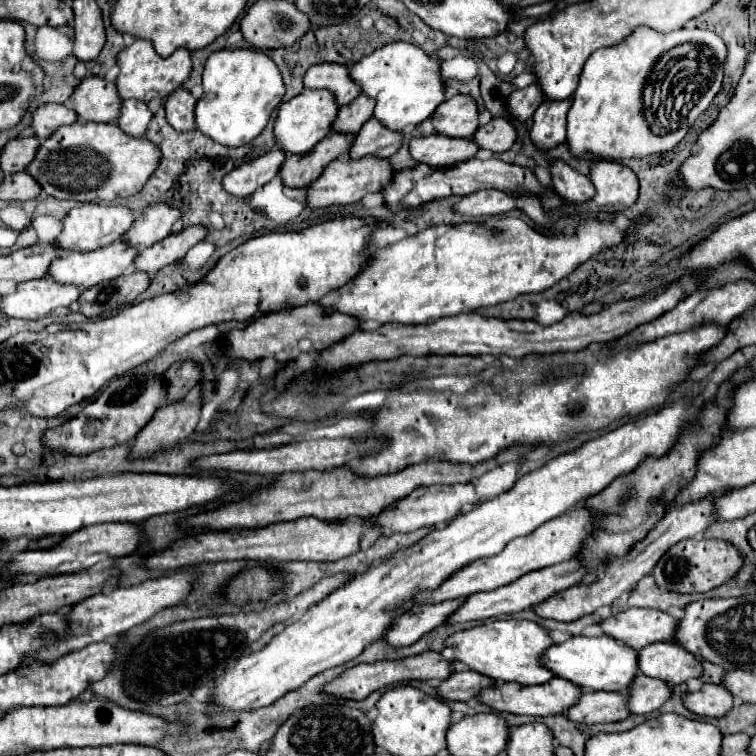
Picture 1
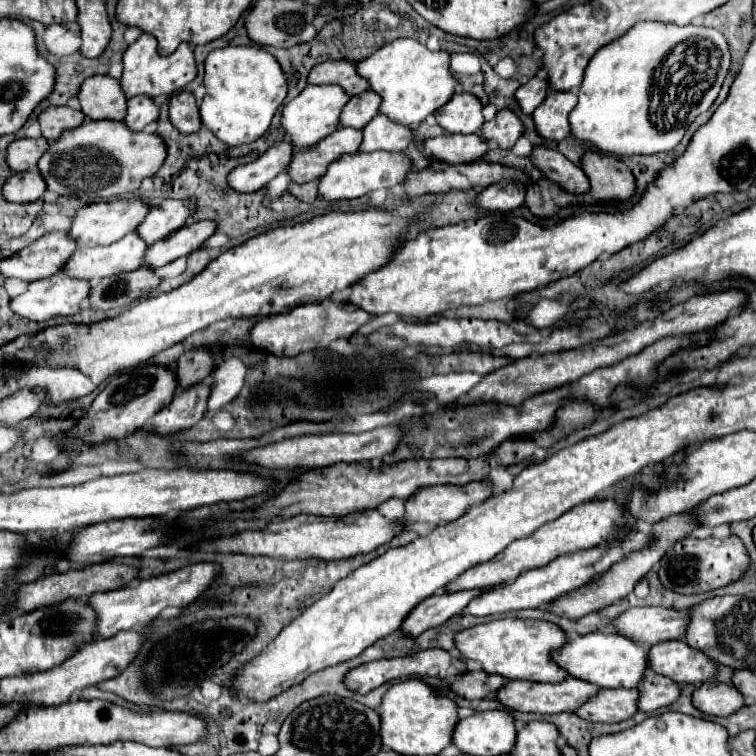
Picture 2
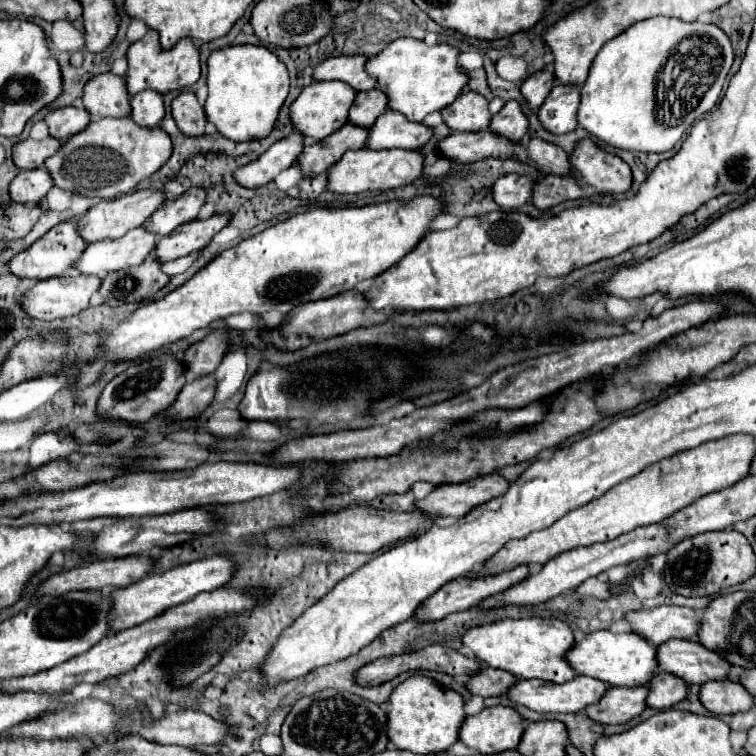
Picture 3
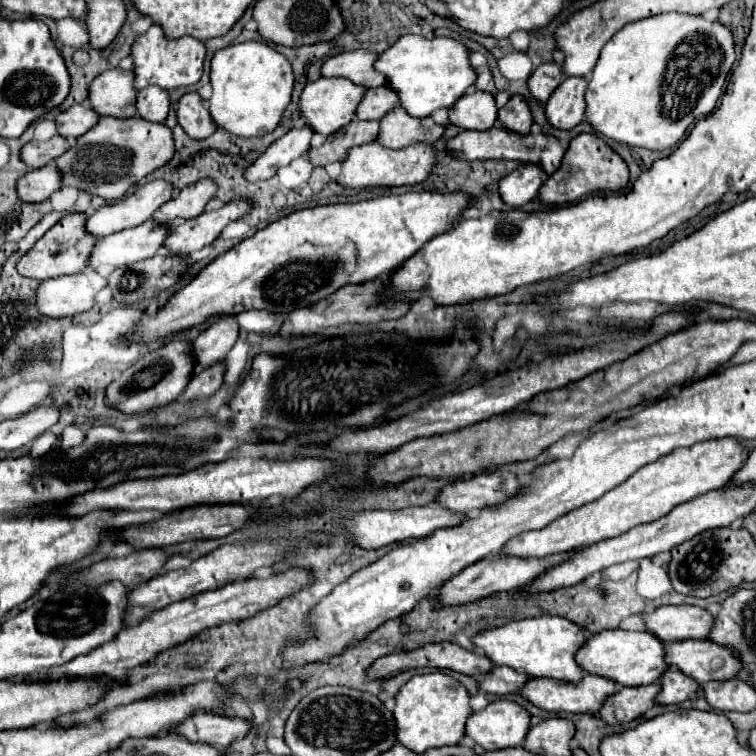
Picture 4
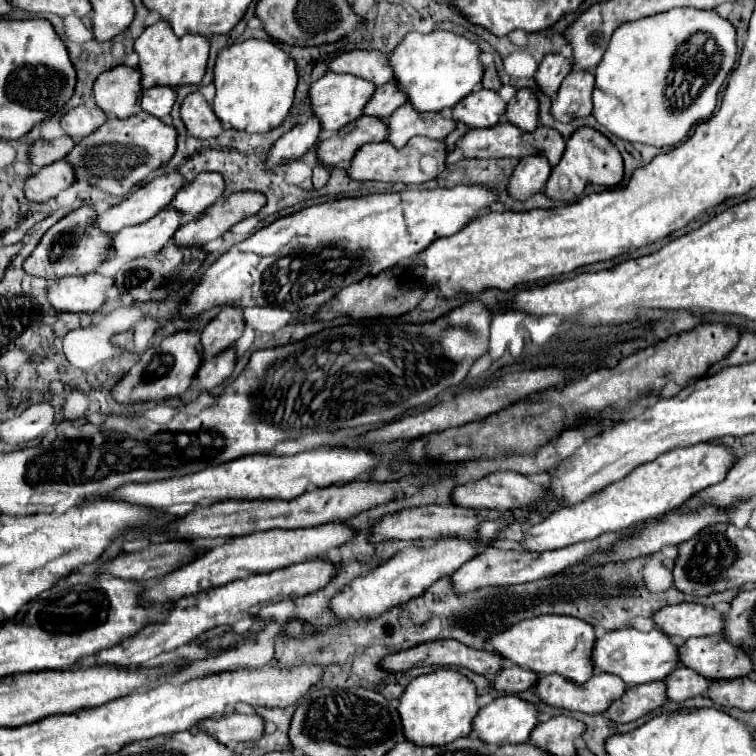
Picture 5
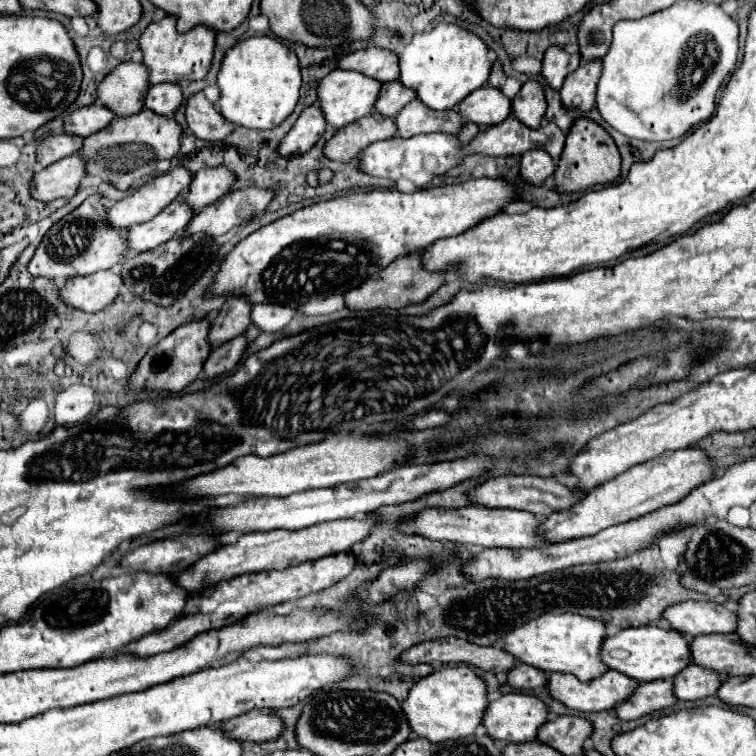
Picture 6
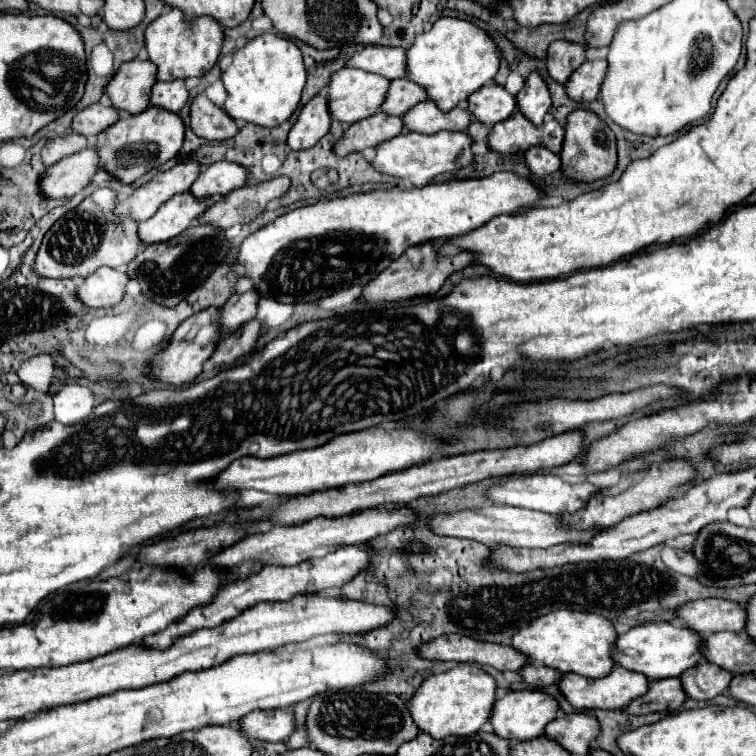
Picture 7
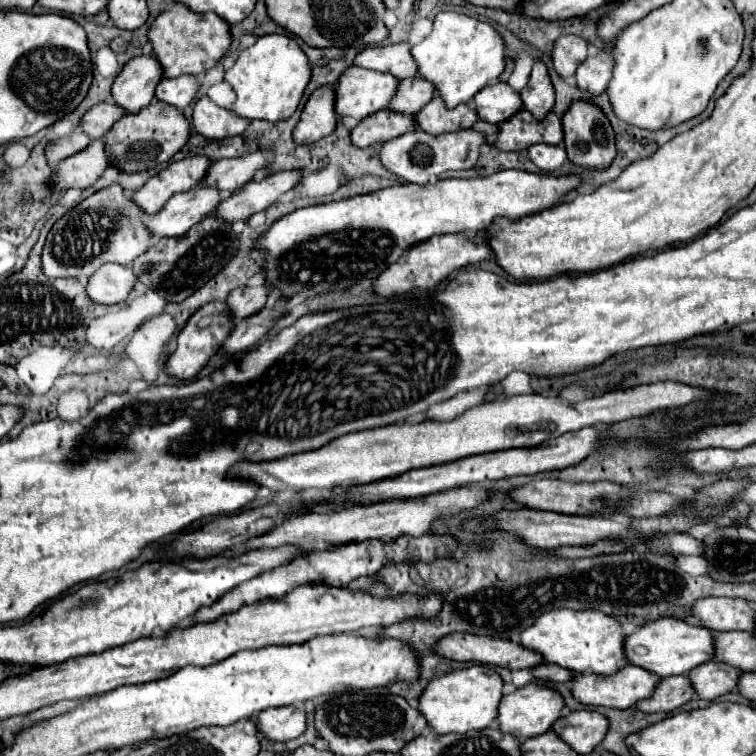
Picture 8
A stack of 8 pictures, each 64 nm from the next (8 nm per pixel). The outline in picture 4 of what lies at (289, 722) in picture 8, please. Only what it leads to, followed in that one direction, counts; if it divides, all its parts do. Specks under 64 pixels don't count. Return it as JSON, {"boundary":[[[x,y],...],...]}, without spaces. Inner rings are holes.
{"boundary":[[[198,712],[184,720],[170,732],[186,736],[190,742],[206,742],[216,748],[228,748],[238,738],[244,738],[252,730],[252,724],[244,718],[228,718],[212,712]]]}

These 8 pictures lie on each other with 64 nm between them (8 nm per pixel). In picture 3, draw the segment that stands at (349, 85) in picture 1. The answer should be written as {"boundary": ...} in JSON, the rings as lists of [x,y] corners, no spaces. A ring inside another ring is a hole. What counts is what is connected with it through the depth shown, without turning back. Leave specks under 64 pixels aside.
{"boundary":[[[334,56],[324,60],[314,68],[314,80],[342,80],[350,84],[354,90],[372,90],[376,88],[376,80],[364,72],[366,56]]]}

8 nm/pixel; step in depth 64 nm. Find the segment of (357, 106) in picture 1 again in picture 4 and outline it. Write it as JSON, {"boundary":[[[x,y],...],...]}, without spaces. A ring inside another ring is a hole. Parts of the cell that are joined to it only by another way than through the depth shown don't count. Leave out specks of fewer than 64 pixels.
{"boundary":[[[388,86],[370,88],[362,98],[356,116],[360,120],[382,120],[392,108],[398,106],[398,102],[400,100],[396,100],[396,92],[392,92],[392,88]]]}

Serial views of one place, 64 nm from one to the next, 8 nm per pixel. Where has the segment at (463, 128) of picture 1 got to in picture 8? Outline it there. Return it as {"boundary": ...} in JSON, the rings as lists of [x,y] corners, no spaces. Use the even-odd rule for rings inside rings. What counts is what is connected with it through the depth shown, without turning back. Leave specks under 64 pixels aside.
{"boundary":[[[494,82],[474,96],[478,116],[490,124],[500,124],[512,118],[524,104],[520,94],[506,82]]]}

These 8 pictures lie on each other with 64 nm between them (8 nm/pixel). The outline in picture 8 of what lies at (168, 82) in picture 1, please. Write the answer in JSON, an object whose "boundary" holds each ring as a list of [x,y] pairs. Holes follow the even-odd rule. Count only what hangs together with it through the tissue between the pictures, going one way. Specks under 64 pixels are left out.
{"boundary":[[[180,2],[164,10],[154,20],[154,24],[148,30],[148,38],[154,46],[154,56],[164,66],[166,78],[176,78],[180,74],[198,76],[210,70],[212,66],[216,66],[216,62],[226,54],[226,50],[232,44],[230,24],[224,24],[224,20],[220,20],[220,16],[216,16],[214,12],[196,14]]]}

